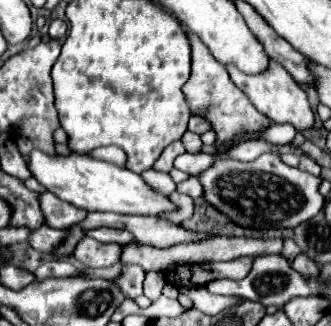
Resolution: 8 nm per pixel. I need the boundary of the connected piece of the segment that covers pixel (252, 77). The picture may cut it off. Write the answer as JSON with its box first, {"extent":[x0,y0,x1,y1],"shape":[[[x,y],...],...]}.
{"extent":[226,60,314,132],"shape":[[[270,60],[268,68],[260,74],[244,74],[240,72],[236,66],[228,64],[226,66],[232,82],[248,96],[248,100],[256,106],[258,112],[266,114],[272,122],[290,122],[296,126],[298,132],[310,128],[314,124],[314,114],[310,110],[306,92],[302,90],[300,84],[296,84],[296,80],[292,80],[292,76],[288,76],[288,72],[284,72],[284,68],[280,68],[280,64],[276,64],[274,60]]]}

